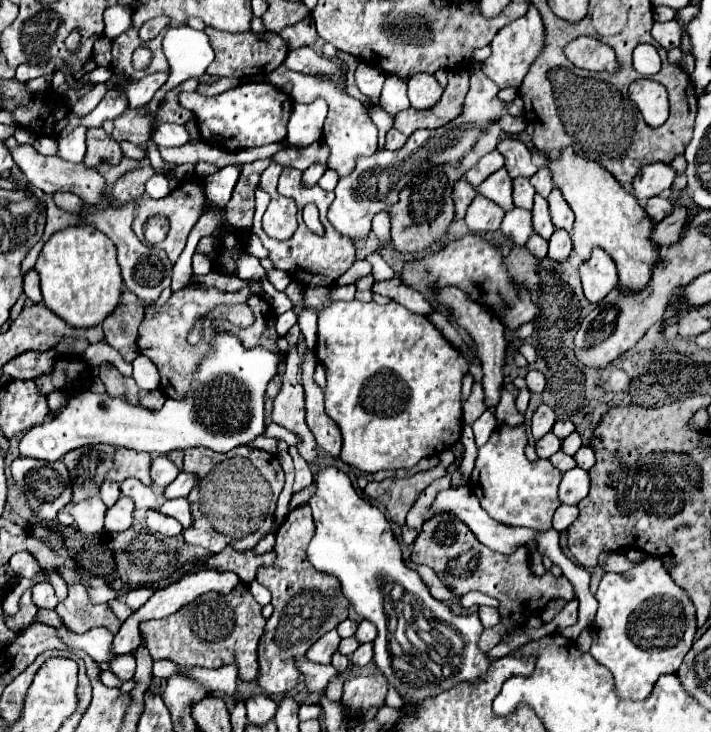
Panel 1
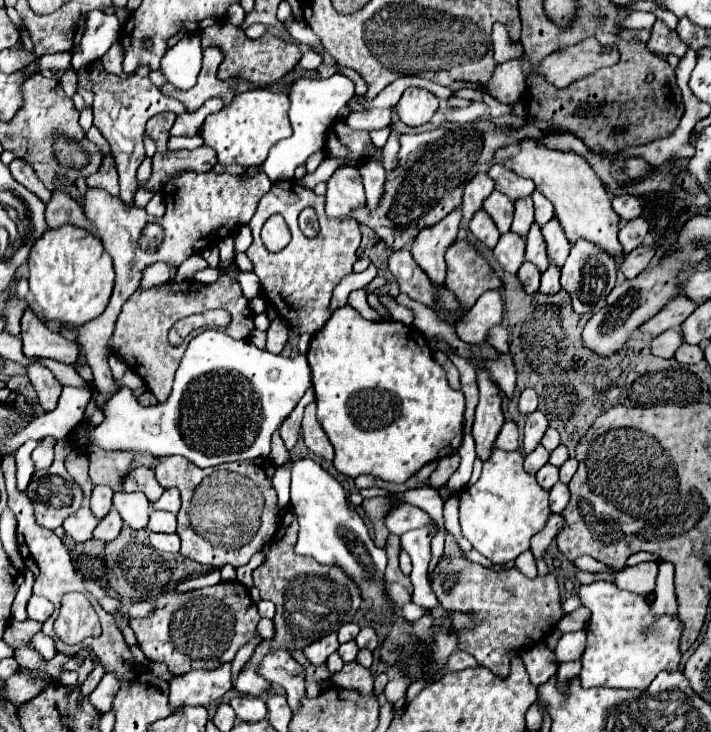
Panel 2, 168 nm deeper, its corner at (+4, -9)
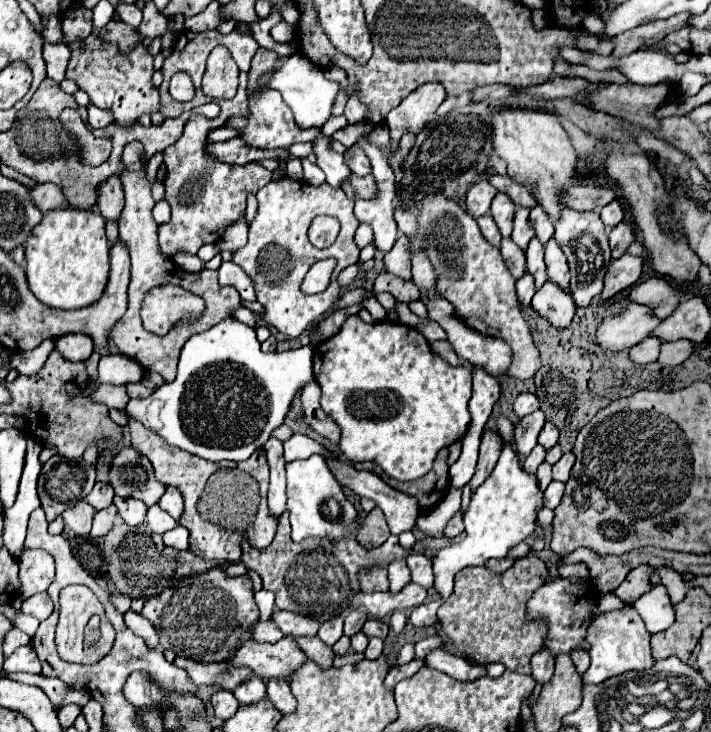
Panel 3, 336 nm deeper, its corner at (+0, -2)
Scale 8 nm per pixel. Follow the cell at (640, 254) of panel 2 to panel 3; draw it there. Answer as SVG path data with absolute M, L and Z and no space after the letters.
M624 254L618 260L612 260L606 270L606 276L604 276L604 290L600 292L600 298L592 300L592 304L608 302L612 296L616 296L618 292L632 286L640 278L640 274L642 274L642 258L640 256Z

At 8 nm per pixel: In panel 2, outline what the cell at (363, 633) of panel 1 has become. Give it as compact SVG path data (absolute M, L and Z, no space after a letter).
M364 627L360 633L358 633L358 637L356 637L356 643L358 643L358 647L360 649L370 649L370 651L374 651L378 645L380 645L380 641L378 641L378 635L376 635L376 631L372 629L372 627Z

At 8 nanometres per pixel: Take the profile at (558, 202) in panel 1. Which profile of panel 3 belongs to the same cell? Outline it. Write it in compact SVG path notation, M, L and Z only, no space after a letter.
M554 238L546 246L544 262L546 262L546 270L548 270L548 280L554 282L554 284L558 284L564 292L570 292L570 286L568 286L568 280L570 280L568 262L566 262L564 252L560 250L560 246L556 246Z

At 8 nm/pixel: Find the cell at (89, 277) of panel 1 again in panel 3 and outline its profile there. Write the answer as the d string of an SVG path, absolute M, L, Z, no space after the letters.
M56 208L42 216L42 222L30 232L26 244L26 276L34 296L52 308L78 310L100 298L108 278L110 246L106 240L106 222L98 212Z

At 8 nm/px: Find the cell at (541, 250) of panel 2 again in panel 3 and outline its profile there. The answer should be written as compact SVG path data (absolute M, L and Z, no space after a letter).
M536 238L530 240L530 246L526 250L526 272L534 276L536 290L540 290L548 276L544 270L544 246L540 246L540 242L536 242Z

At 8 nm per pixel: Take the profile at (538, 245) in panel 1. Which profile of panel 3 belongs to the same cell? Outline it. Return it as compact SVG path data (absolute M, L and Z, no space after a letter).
M524 274L524 278L520 278L520 280L516 282L516 294L518 294L520 304L522 304L522 306L530 306L530 300L532 300L534 292L536 292L536 288L534 288L532 278L530 278L528 274Z

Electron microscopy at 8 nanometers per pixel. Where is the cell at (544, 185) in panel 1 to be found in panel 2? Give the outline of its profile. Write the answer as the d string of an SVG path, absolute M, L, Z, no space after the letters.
M538 189L532 193L532 201L534 201L534 211L536 211L536 223L538 225L544 225L552 219L554 215L554 209L552 209L552 203L538 193Z

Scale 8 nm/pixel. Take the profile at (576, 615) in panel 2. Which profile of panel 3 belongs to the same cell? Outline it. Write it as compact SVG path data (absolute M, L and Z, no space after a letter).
M602 594L600 602L598 602L598 610L600 612L612 612L612 610L622 610L626 606L626 602L622 602L618 596L614 594Z

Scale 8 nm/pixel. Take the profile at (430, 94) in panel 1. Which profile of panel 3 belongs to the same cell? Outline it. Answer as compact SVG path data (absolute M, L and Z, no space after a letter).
M428 82L418 86L392 114L388 114L386 126L390 130L390 140L396 144L404 130L418 132L426 126L428 118L436 112L436 108L444 102L446 90L438 82Z

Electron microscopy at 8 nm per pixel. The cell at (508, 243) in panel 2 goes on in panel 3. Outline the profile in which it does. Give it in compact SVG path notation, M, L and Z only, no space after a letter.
M504 238L504 240L502 240L500 254L502 254L504 264L506 264L506 268L510 270L510 274L512 274L516 280L522 278L524 272L526 272L526 266L524 266L524 252L522 252L510 238Z

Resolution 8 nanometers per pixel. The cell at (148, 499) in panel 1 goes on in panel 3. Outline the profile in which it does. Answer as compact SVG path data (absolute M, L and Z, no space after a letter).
M114 496L114 506L118 508L118 514L122 516L122 520L124 520L128 526L138 526L138 524L144 522L144 516L146 516L146 506L144 506L144 502L134 500L134 498Z

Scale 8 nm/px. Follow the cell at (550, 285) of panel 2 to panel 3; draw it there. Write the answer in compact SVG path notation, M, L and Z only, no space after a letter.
M546 282L542 290L534 294L532 308L540 318L548 320L552 328L568 328L576 314L576 304L572 296L564 294L560 286L552 286L552 282Z

